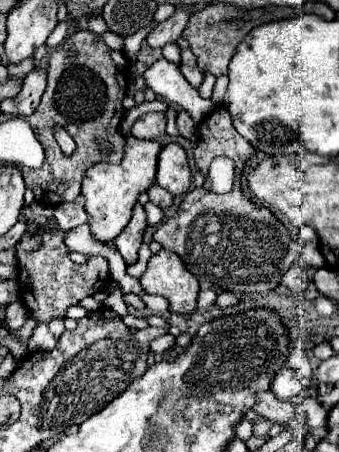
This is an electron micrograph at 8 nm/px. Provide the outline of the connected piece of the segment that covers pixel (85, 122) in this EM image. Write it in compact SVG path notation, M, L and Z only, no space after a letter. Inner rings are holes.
M91 31L71 33L67 41L49 53L47 89L35 113L25 117L25 121L33 127L39 143L43 145L47 159L41 169L21 167L25 183L29 189L33 189L39 203L59 205L63 201L75 201L81 195L81 181L85 171L91 165L105 161L107 157L99 149L99 141L109 143L111 155L117 155L117 161L121 161L125 137L119 133L119 123L125 113L121 101L127 95L127 71L129 61L123 51L105 49L105 45L101 45L101 41L97 41L97 35ZM71 51L77 51L77 57L71 57ZM55 125L67 129L77 143L73 155L65 155L59 149L53 135Z

